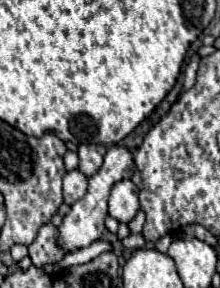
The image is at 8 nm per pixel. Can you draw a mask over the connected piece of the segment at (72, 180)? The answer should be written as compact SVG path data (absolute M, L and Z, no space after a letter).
M79 169L69 171L63 177L63 197L67 205L73 205L77 199L81 199L85 191L87 191L87 177Z

